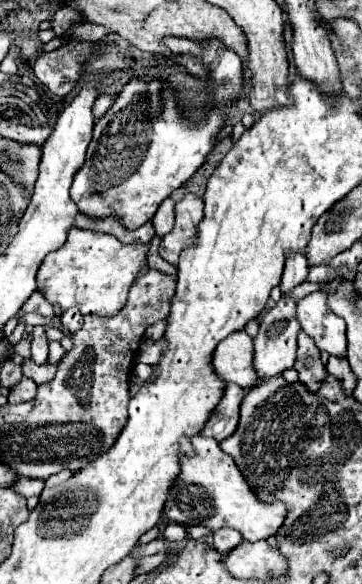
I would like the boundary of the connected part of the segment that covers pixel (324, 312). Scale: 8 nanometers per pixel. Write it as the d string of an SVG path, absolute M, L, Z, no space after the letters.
M323 289L297 299L297 321L321 351L337 357L345 355L345 321L329 309L327 293Z

